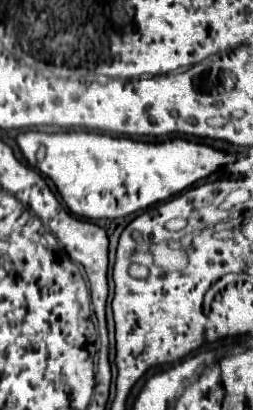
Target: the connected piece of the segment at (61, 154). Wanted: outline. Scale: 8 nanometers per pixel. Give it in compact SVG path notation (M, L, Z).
M25 131L17 135L17 145L31 167L53 179L69 211L83 219L117 219L143 211L185 191L195 181L209 177L225 163L233 161L233 155L185 139L143 143L127 137L85 131L63 131L51 135Z

